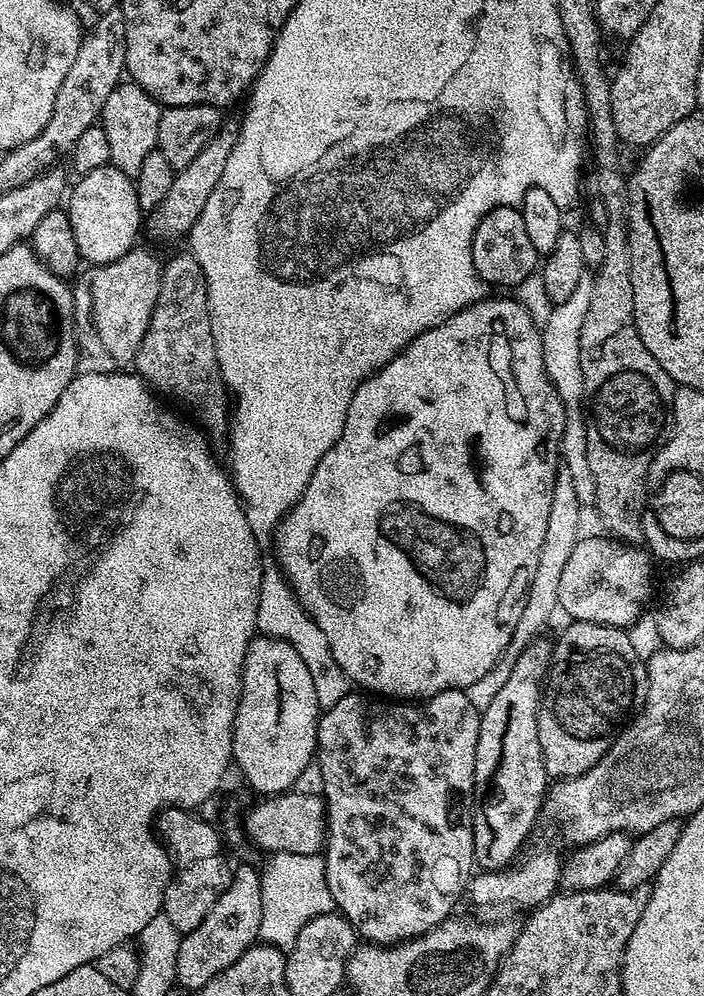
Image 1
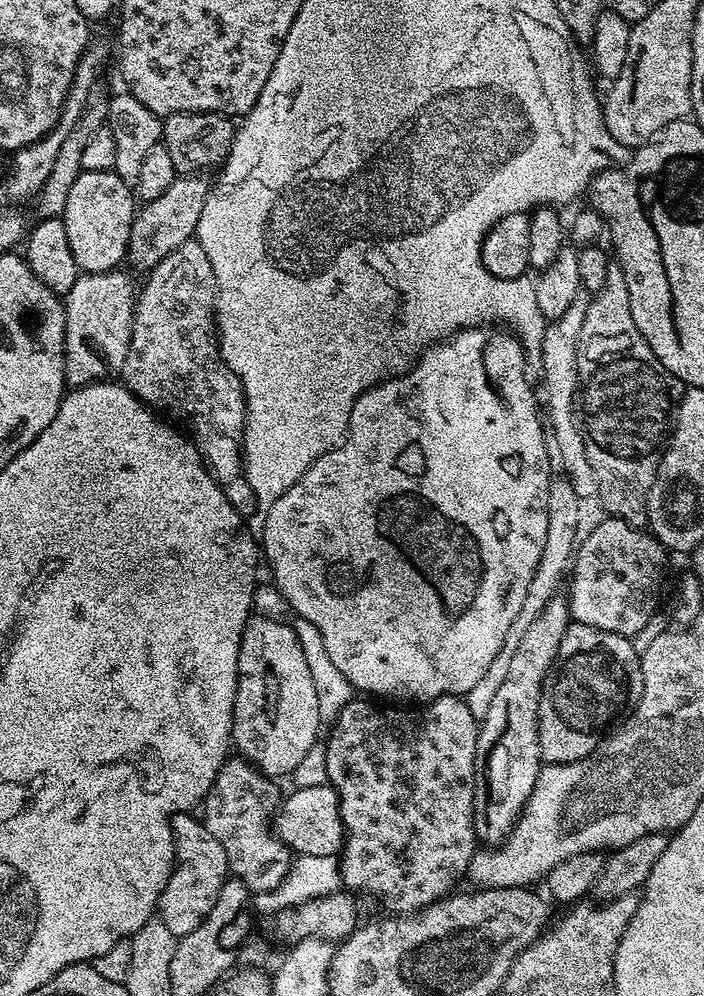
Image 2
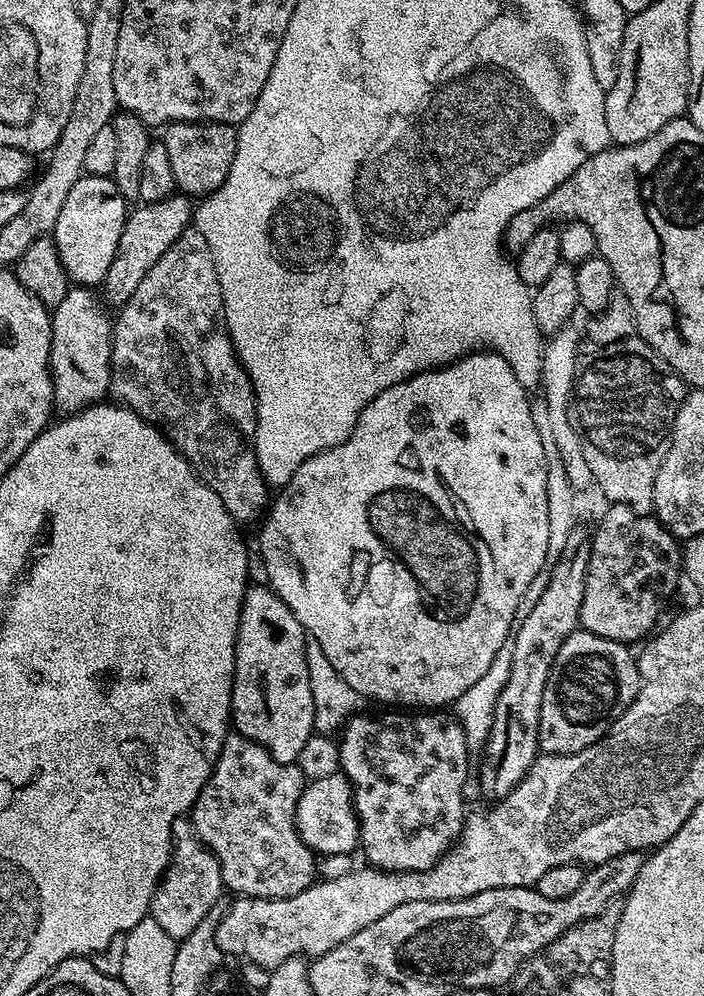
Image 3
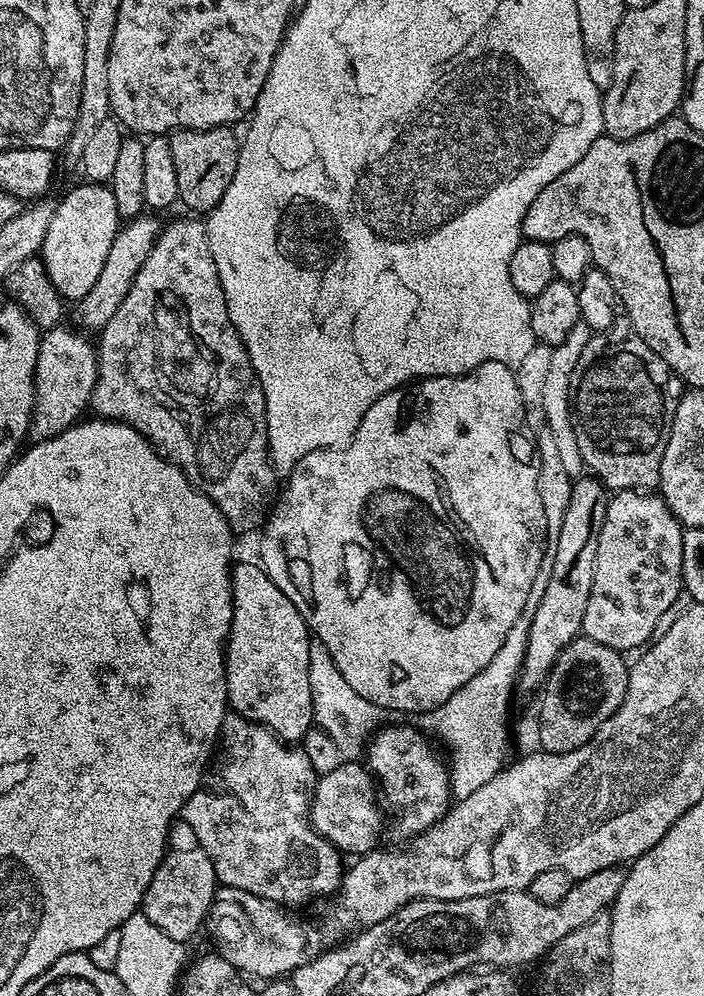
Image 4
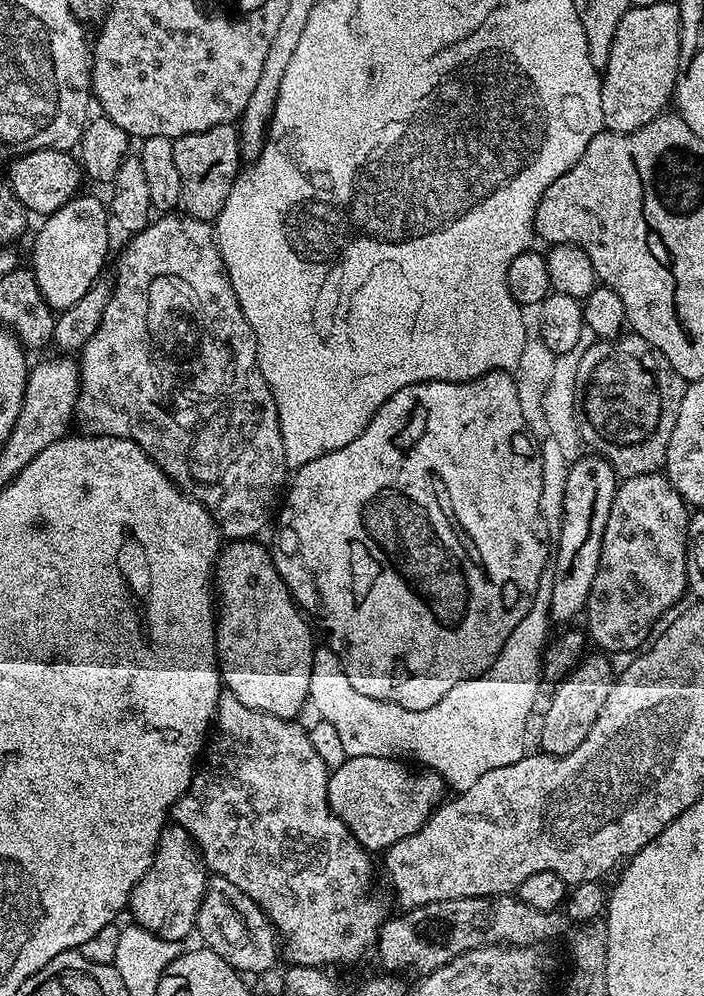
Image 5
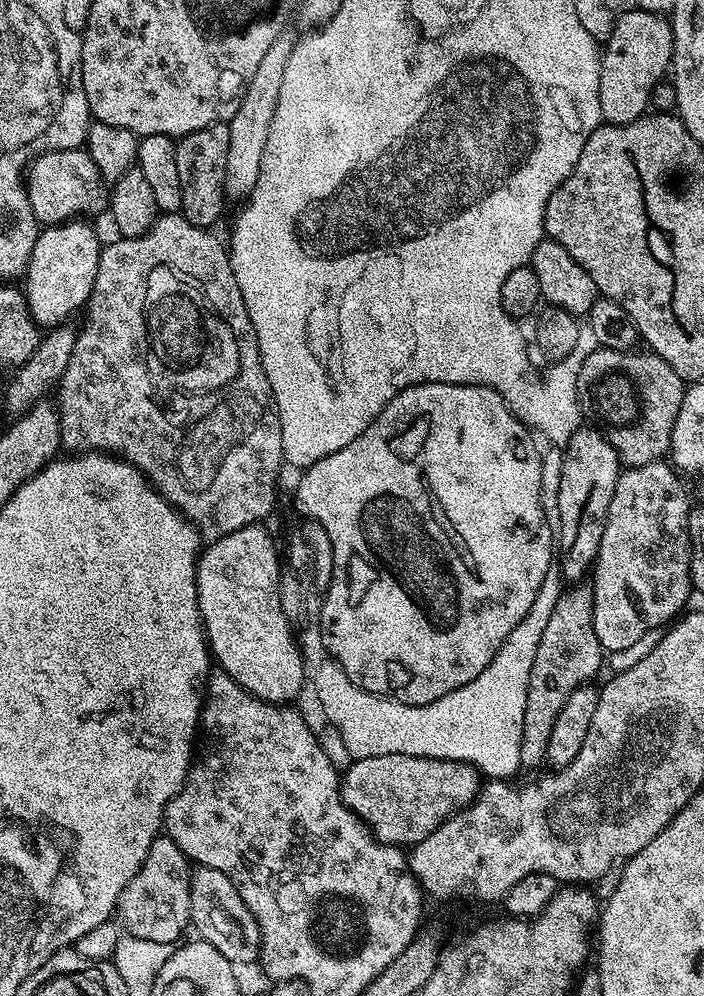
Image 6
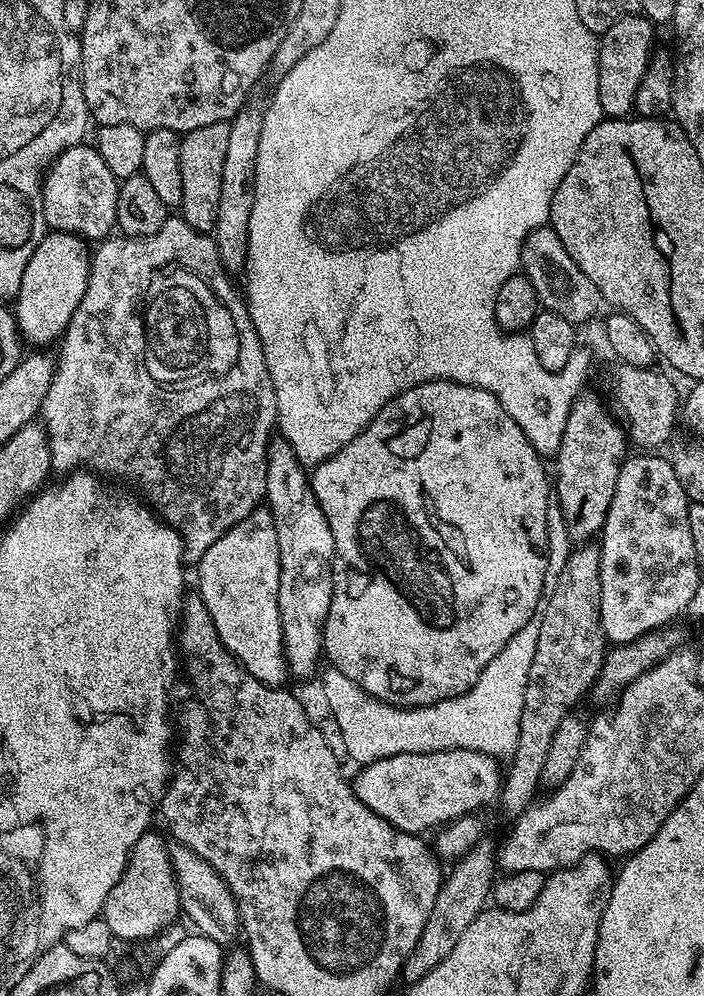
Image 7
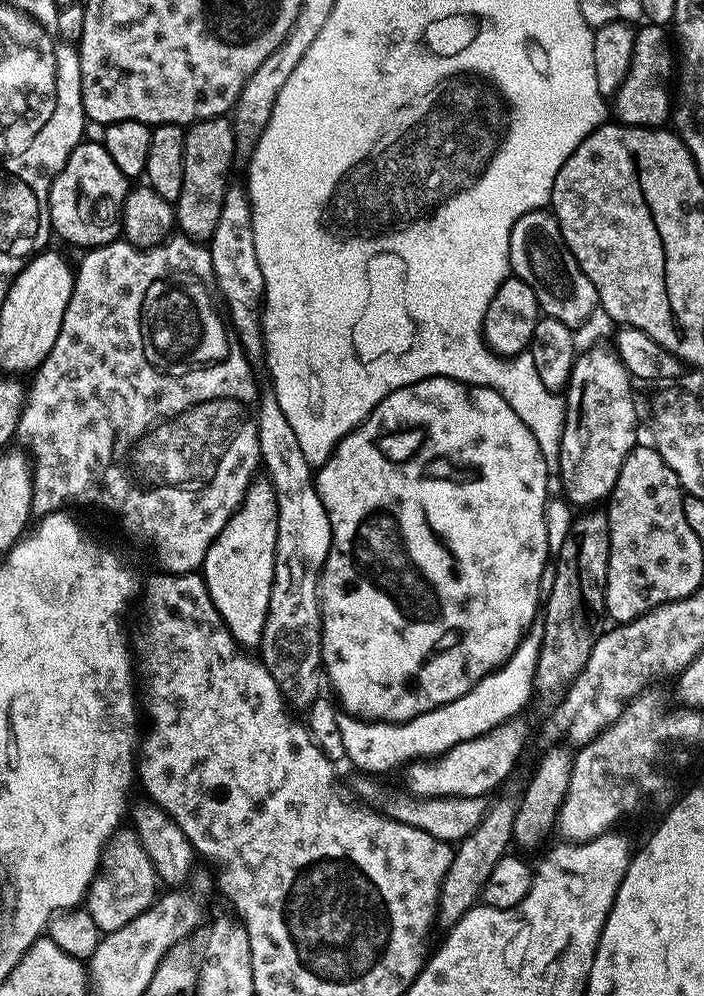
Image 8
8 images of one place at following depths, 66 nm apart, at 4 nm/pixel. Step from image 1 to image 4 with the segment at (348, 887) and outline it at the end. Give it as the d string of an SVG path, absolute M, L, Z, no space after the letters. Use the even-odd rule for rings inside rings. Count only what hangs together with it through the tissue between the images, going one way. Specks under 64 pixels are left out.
M392 724L389 728L384 726L366 745L366 767L375 777L383 811L392 815L392 821L389 824L387 821L386 830L388 826L389 834L400 840L396 842L411 841L413 836L419 836L434 826L447 814L453 799L452 777L445 757L436 753L437 745L417 728L411 728L408 724Z

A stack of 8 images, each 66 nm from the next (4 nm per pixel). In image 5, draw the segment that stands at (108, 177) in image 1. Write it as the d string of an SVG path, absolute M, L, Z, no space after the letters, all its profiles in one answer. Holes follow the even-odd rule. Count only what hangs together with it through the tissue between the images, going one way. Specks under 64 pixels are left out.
M76 194L56 212L45 215L42 222L44 225L37 230L36 241L32 244L30 267L38 282L38 290L41 292L42 298L51 309L63 310L74 306L74 302L78 302L78 298L82 298L82 294L86 294L86 290L90 290L94 281L101 279L103 272L100 271L103 270L104 259L108 256L110 212L105 201L103 204L98 197Z

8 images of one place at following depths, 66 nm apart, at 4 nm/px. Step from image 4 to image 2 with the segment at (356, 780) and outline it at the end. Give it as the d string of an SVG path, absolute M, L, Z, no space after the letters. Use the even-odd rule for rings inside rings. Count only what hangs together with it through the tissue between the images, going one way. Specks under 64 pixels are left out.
M328 783L296 788L281 801L273 816L273 833L292 849L293 853L310 857L336 856L344 843L344 827L341 822L337 792Z

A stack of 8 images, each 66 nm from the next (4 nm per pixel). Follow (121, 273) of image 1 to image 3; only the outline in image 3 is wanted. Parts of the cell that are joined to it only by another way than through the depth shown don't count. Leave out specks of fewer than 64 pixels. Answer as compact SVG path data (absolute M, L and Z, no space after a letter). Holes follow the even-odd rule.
M88 286L69 287L62 302L51 309L52 341L48 365L52 371L52 402L60 414L80 412L109 395L114 320L111 315L108 317L109 309L103 299L92 292L95 291Z

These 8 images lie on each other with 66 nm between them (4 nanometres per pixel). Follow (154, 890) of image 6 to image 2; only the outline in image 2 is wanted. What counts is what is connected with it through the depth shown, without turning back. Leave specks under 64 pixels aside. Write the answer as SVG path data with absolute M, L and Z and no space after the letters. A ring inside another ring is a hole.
M192 814L173 816L171 821L172 837L176 843L176 866L160 895L158 919L177 938L197 929L210 913L218 899L219 891L230 876L226 862L226 850L206 830L206 826Z

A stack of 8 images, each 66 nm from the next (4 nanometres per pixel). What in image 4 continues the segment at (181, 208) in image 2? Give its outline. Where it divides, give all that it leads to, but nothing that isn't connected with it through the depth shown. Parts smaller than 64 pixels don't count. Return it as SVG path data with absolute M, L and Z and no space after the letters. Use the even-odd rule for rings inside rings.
M141 214L127 221L117 232L114 242L110 242L110 254L106 254L106 262L98 274L98 279L94 281L94 286L90 286L90 291L82 299L75 301L74 324L77 329L88 334L99 333L100 329L106 326L106 322L114 318L118 306L122 306L122 298L126 298L142 262L146 262L154 242L160 236L161 221L158 222L148 215L152 214Z

